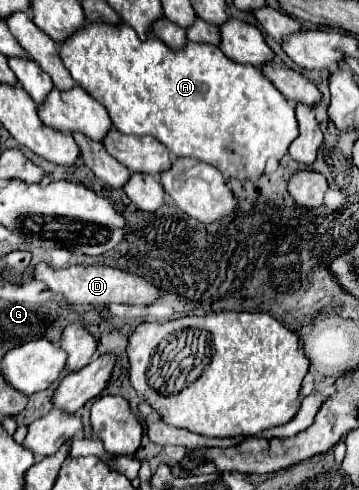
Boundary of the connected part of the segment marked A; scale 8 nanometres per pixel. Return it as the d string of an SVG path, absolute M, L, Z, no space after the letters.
M87 22L81 30L73 32L69 38L65 38L61 44L59 44L59 56L65 64L65 68L71 72L73 80L85 88L95 100L99 100L107 112L109 112L109 118L113 122L113 126L123 132L123 134L137 134L137 136L155 136L171 154L175 156L187 156L187 158L197 158L197 160L203 160L215 168L219 168L221 172L229 174L231 178L255 178L255 176L261 176L263 170L265 170L265 162L269 158L277 158L281 160L285 154L287 154L287 148L289 144L293 142L293 138L299 134L297 132L297 120L295 120L295 106L283 98L283 94L273 86L271 80L267 80L261 72L261 68L257 66L251 66L251 64L237 64L233 60L229 60L221 50L219 46L213 46L213 44L203 44L203 42L185 42L183 48L179 50L169 50L169 46L163 44L163 40L159 40L153 32L147 34L147 40L139 40L139 36L135 34L135 30L127 24L107 24L107 22Z

